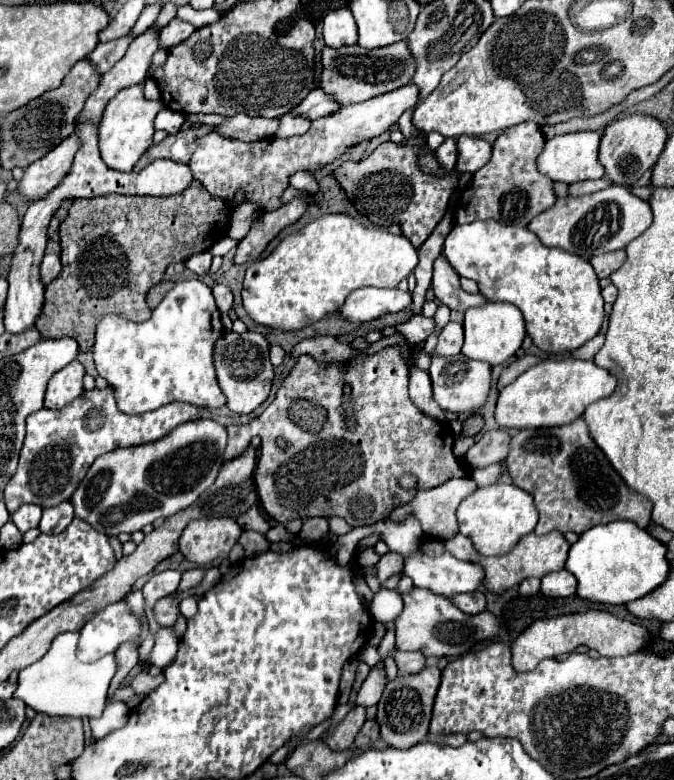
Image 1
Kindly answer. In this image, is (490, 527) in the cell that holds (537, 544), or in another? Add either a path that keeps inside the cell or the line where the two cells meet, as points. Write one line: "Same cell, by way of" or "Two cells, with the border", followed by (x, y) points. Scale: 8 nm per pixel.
Two cells, with the border (459, 534), (468, 537), (481, 555), (495, 556), (509, 552), (521, 537), (534, 532)

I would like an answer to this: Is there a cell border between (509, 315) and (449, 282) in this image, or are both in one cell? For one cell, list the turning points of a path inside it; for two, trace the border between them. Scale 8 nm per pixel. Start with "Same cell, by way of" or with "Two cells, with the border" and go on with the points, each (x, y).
Two cells, with the border (464, 312), (467, 311), (467, 309), (470, 309), (471, 307), (480, 307), (481, 305), (486, 304), (488, 300)

